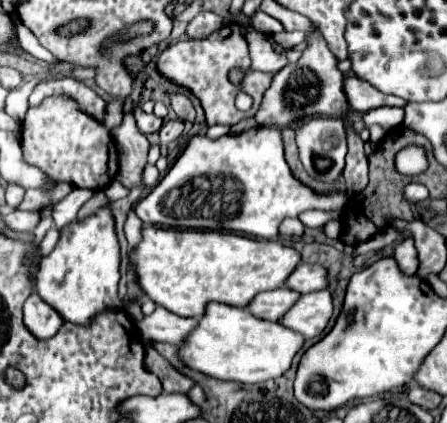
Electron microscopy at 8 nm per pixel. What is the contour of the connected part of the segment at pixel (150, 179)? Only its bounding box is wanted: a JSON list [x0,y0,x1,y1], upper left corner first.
[142,165,160,189]

